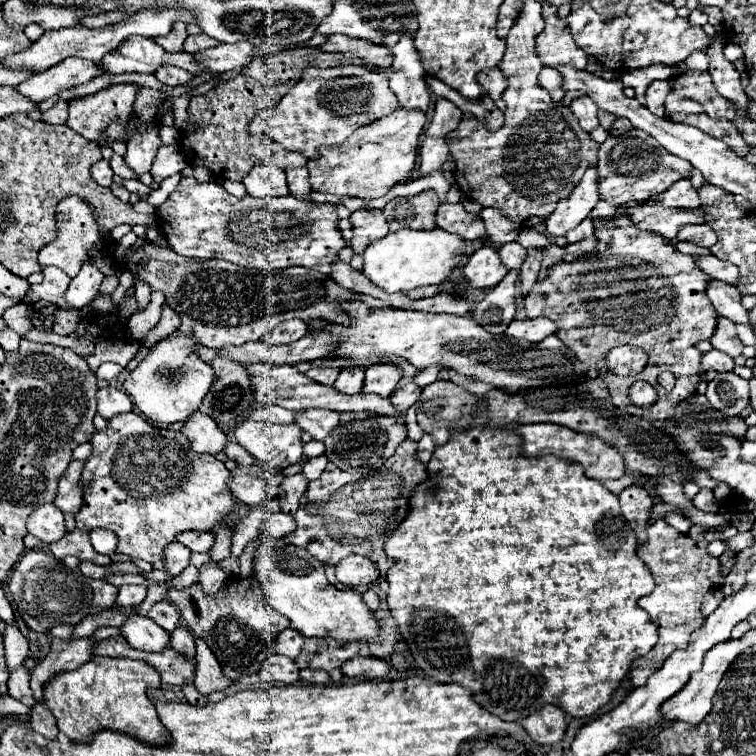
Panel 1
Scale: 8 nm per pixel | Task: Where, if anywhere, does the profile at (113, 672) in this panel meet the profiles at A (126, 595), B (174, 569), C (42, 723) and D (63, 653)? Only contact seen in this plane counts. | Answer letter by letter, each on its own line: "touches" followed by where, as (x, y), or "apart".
A: apart
B: apart
C: touches (54, 717)
D: touches (62, 673)

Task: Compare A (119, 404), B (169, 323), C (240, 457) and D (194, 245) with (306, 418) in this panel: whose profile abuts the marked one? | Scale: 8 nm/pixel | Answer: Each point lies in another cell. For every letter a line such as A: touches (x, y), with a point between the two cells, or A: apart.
A: apart
B: apart
C: apart
D: apart

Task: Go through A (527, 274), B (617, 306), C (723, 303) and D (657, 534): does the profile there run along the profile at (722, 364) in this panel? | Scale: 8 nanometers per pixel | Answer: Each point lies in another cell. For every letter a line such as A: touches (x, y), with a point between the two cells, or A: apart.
A: apart
B: touches (699, 366)
C: apart
D: apart

